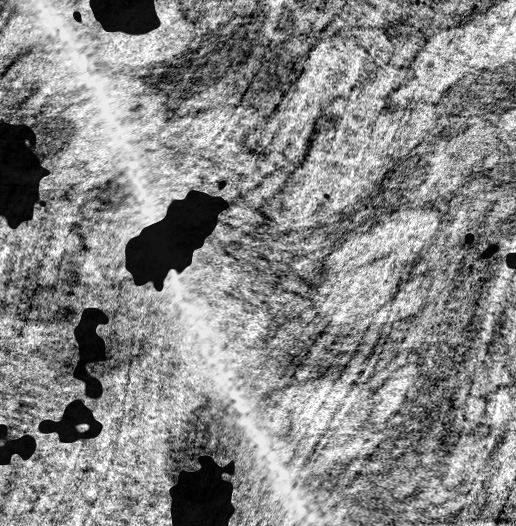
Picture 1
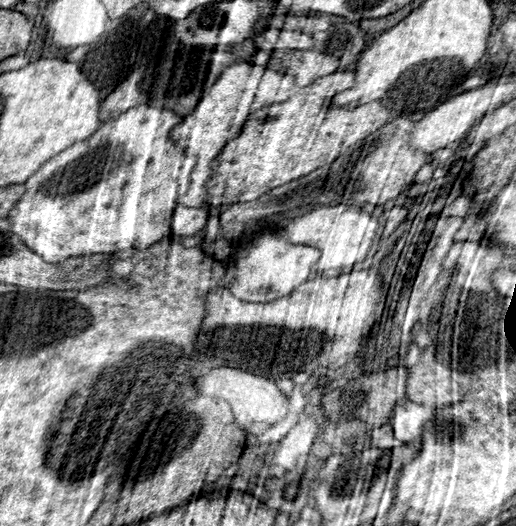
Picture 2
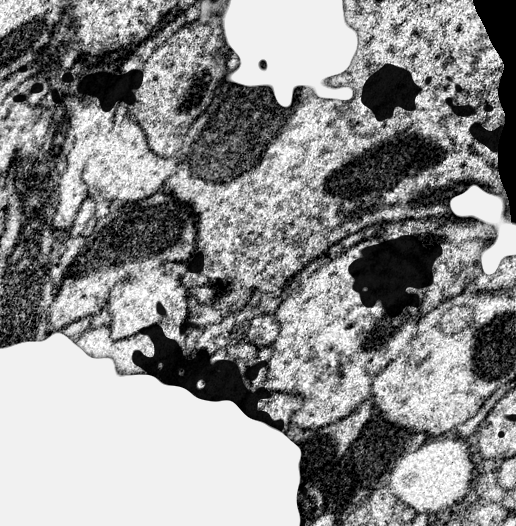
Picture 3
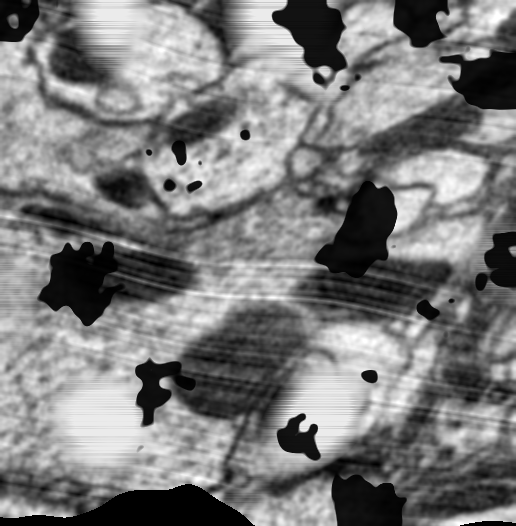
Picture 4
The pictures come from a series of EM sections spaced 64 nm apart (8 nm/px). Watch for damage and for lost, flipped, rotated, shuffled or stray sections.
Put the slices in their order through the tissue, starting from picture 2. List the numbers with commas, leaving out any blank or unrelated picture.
2, 4, 3, 1

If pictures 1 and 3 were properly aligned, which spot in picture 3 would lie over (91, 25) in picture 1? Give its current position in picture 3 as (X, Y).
(483, 471)

